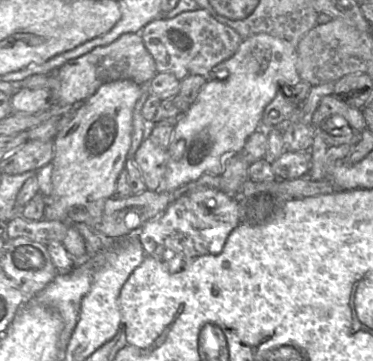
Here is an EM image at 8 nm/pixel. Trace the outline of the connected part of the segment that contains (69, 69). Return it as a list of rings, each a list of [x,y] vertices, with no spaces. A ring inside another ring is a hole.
[[[125,33],[109,45],[96,47],[59,67],[55,87],[51,92],[56,103],[77,105],[105,83],[132,80],[138,85],[148,84],[156,73],[154,59],[145,47],[140,33]]]

